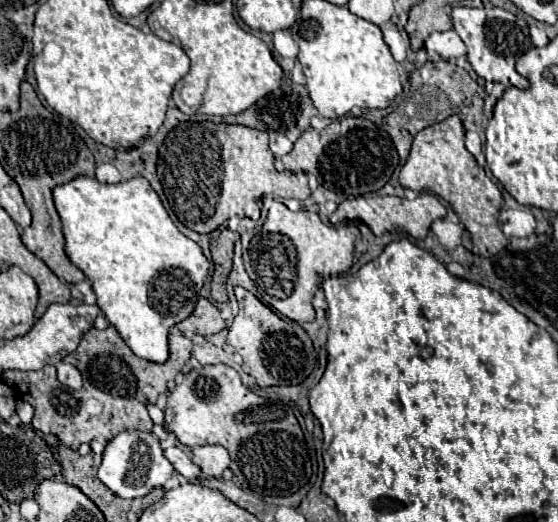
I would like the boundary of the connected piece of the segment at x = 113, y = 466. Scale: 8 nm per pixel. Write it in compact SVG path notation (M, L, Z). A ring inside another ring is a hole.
M125 429L117 433L103 451L103 461L97 469L99 481L109 487L115 495L123 499L135 499L143 497L155 487L163 487L165 481L175 473L173 465L163 455L163 449L159 445L159 439L153 433L147 431L131 431Z

